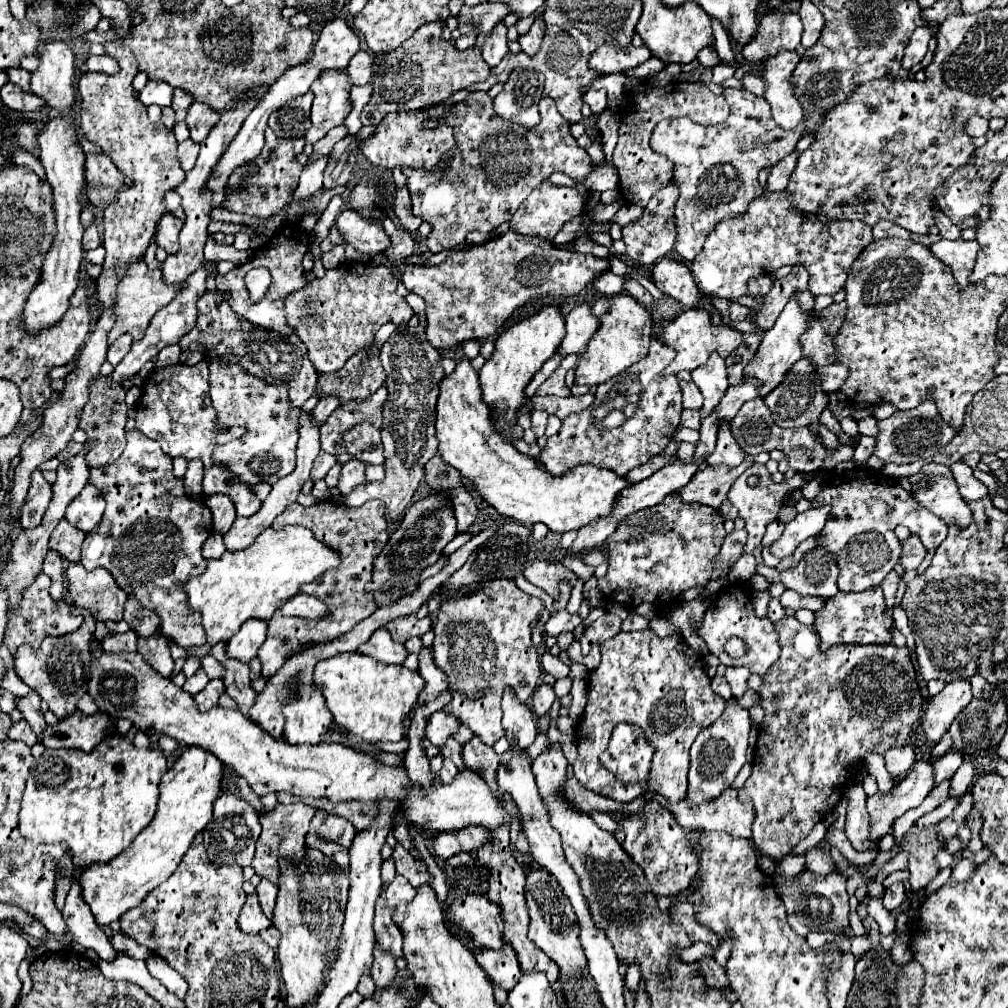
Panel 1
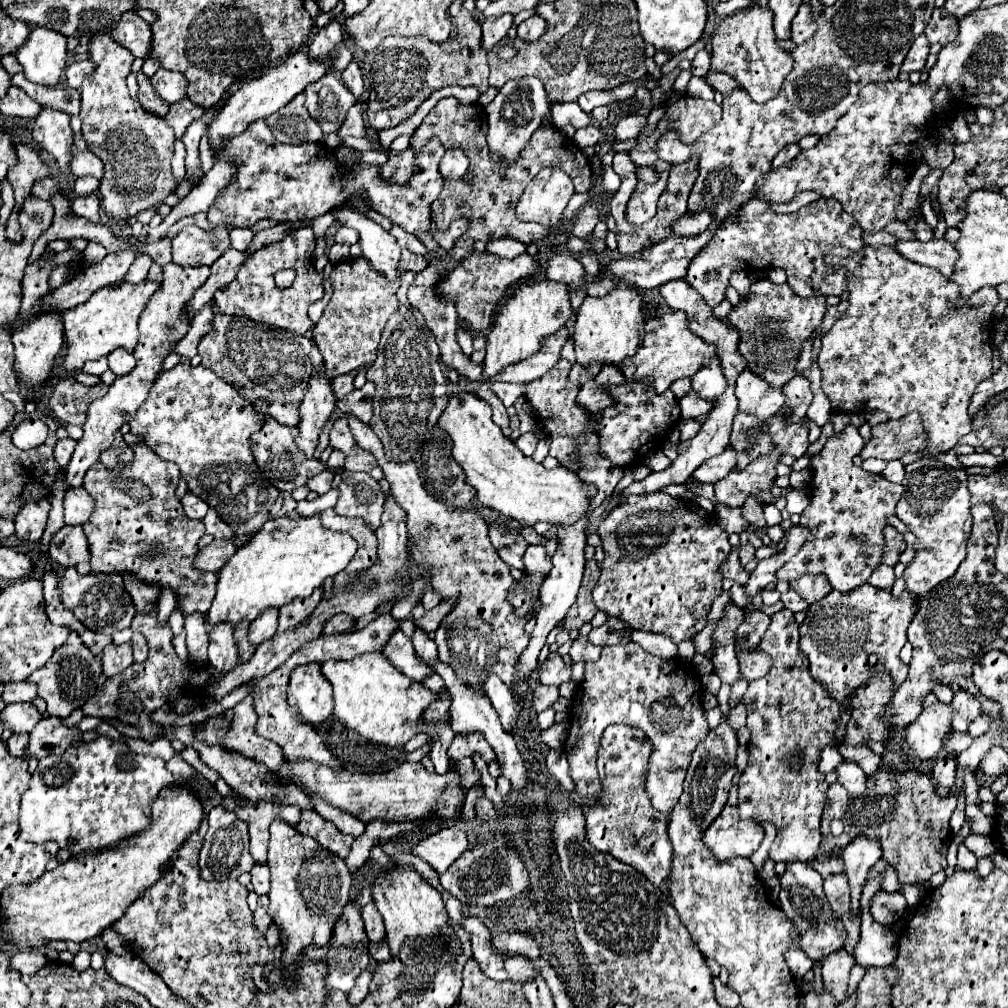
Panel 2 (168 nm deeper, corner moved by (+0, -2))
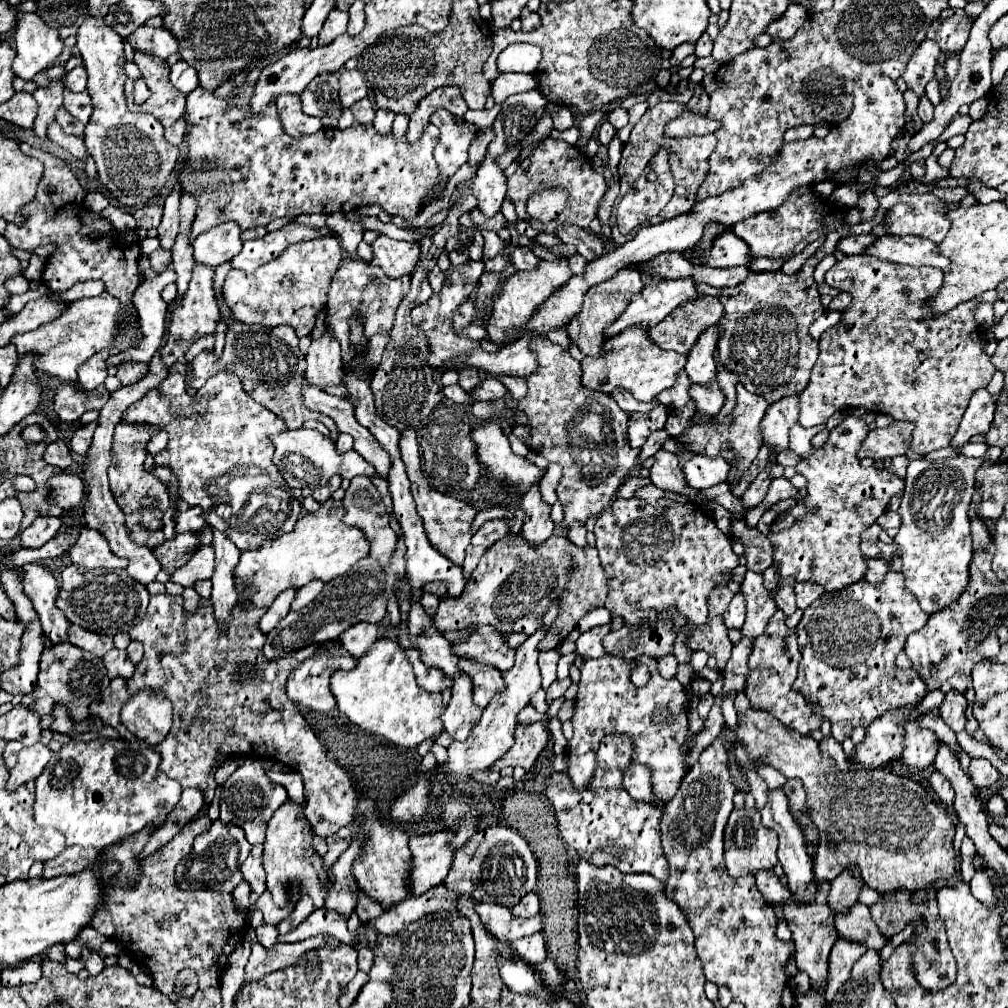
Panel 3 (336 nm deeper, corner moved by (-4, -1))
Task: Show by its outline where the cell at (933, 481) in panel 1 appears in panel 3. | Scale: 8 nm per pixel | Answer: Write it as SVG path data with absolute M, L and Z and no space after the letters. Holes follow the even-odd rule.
M990 447L988 453L982 459L972 459L972 457L954 457L954 459L914 459L908 463L906 469L906 489L904 497L898 509L898 515L902 517L902 525L898 535L894 537L896 543L902 545L902 573L906 577L906 589L916 595L920 601L920 607L926 613L940 611L940 607L946 607L958 595L964 591L968 585L968 563L972 559L972 535L970 535L970 517L968 517L968 507L972 501L974 493L974 473L976 469L990 459L1000 459L1002 449L1000 447Z

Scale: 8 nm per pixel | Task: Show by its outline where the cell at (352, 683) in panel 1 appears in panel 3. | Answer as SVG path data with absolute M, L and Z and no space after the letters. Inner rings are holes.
M378 639L366 651L366 655L356 659L356 667L352 671L334 671L330 677L330 687L338 709L352 723L364 731L384 735L388 741L400 747L416 747L424 739L430 739L444 729L440 721L444 711L442 695L428 693L418 687L412 665L408 663L402 647L390 639Z

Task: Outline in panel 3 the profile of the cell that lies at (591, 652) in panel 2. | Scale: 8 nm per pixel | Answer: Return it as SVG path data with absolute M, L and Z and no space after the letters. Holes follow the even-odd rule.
M602 625L602 627L594 627L586 633L582 633L576 641L576 653L582 659L590 659L590 657L602 657L606 651L602 647L602 637L610 631L610 625Z

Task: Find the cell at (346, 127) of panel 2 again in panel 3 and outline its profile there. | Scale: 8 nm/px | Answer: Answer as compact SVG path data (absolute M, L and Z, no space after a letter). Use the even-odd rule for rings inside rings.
M362 99L362 101L354 103L354 105L350 107L350 111L352 111L352 115L354 115L354 121L360 123L360 125L370 125L372 119L374 119L374 113L376 113L374 105L370 103L370 99Z

